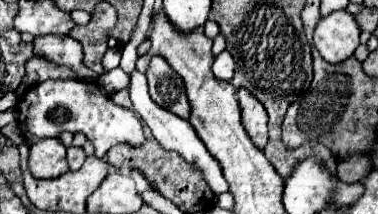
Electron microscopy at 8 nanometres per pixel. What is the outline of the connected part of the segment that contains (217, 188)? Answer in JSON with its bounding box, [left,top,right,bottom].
[128,71,228,195]

